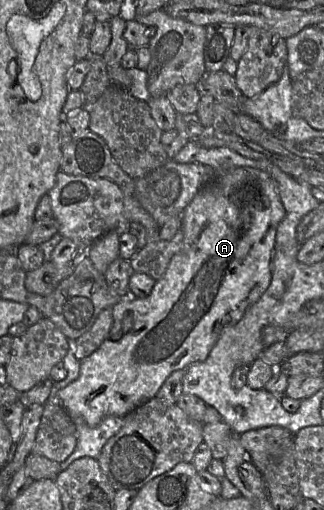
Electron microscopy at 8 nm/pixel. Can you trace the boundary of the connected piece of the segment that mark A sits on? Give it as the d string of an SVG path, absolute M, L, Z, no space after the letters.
M236 167L232 171L217 176L204 185L185 208L181 216L184 233L183 245L176 253L165 273L158 279L151 293L145 298L125 297L112 306L113 325L107 339L91 355L80 361L80 373L76 380L57 390L54 398L67 411L70 417L80 416L89 426L97 426L107 416L125 417L129 412L156 396L165 379L174 371L185 370L191 364L204 361L216 344L222 329L238 322L245 311L254 304L268 288L271 279L271 261L279 223L285 217L276 181L267 172L252 167Z

